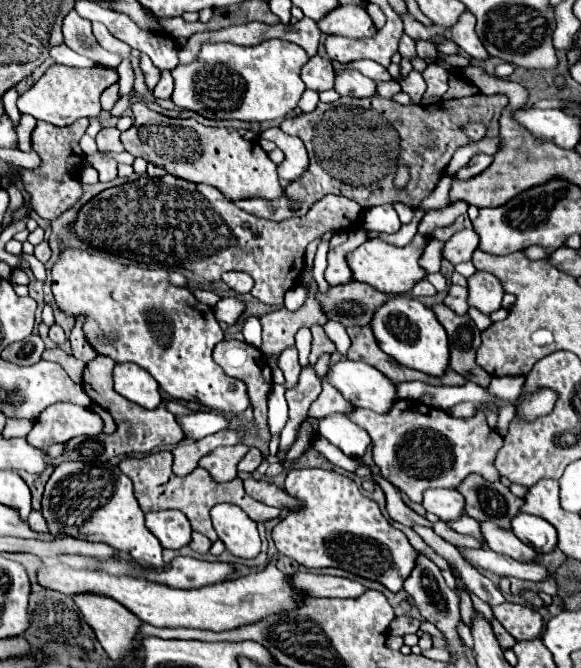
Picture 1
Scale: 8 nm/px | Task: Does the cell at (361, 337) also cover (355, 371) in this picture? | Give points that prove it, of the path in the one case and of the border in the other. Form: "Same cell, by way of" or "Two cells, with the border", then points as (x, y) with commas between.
Two cells, with the border (347, 357), (350, 360), (362, 361), (370, 366), (374, 366), (376, 370), (379, 370), (384, 376), (392, 380), (395, 385)

